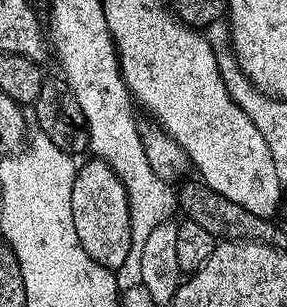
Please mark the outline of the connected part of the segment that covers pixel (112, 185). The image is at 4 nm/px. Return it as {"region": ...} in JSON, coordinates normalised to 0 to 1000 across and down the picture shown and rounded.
{"region":[[[310,518],[300,537],[286,534],[261,570],[261,609],[247,609],[247,700],[261,713],[261,765],[275,765],[275,792],[289,805],[289,818],[303,818],[303,831],[317,831],[317,844],[331,860],[359,866],[366,876],[408,879],[443,847],[443,824],[456,811],[456,700],[449,697],[449,651],[443,648],[443,622],[429,609],[429,596],[415,583],[415,570],[401,564],[394,547],[366,524]]]}

